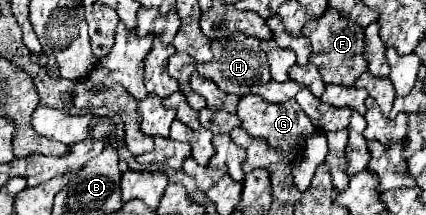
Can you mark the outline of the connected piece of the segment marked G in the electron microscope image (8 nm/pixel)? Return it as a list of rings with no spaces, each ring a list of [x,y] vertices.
[[[247,94],[241,98],[241,102],[237,106],[237,116],[241,120],[241,128],[247,130],[247,134],[265,138],[271,148],[281,148],[281,150],[297,148],[297,146],[305,144],[305,140],[315,132],[313,122],[301,110],[301,106],[297,106],[295,98],[291,98],[283,104],[271,104],[271,102],[265,102],[257,94]]]

